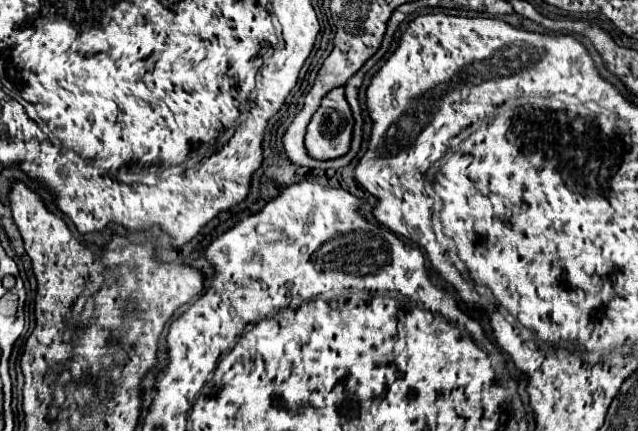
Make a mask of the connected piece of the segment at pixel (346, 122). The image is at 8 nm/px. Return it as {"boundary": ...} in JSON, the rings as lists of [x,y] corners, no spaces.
{"boundary":[[[343,87],[331,89],[319,109],[313,113],[307,133],[305,149],[313,159],[335,159],[349,151],[353,133],[353,115],[345,101]]]}

